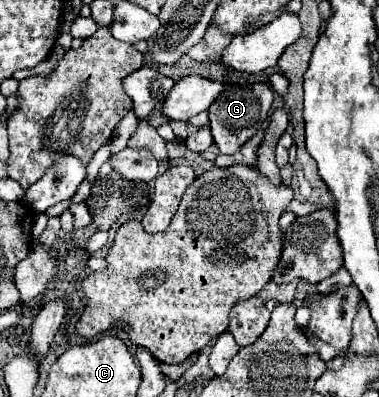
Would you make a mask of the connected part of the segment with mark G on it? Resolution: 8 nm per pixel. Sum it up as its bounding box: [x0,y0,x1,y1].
[209,83,273,155]

